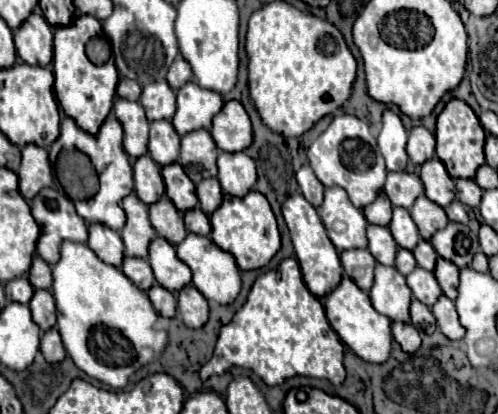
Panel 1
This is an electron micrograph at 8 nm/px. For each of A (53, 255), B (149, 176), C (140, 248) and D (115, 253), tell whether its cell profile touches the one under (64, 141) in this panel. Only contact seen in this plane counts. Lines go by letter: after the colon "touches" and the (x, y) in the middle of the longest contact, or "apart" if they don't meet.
A: touches (79, 215)
B: touches (133, 176)
C: touches (124, 210)
D: touches (105, 226)

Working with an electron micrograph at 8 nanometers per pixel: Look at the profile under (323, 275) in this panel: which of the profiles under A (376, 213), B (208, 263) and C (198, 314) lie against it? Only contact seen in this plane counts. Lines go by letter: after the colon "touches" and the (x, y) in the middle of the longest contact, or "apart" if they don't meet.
A: apart
B: apart
C: apart

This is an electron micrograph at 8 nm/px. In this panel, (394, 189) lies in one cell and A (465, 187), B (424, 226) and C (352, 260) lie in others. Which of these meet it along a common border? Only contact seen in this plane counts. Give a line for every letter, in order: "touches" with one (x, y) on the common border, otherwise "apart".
A: apart
B: touches (415, 200)
C: apart

